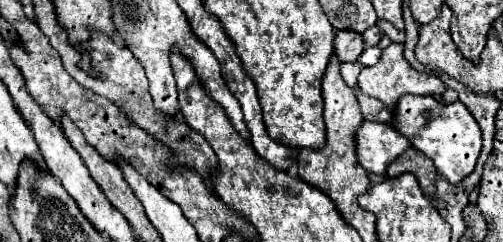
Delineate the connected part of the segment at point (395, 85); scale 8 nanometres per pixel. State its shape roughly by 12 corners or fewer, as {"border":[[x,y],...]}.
{"border":[[402,44],[362,68],[358,88],[394,108],[402,94],[442,96],[434,74],[416,72]]}

